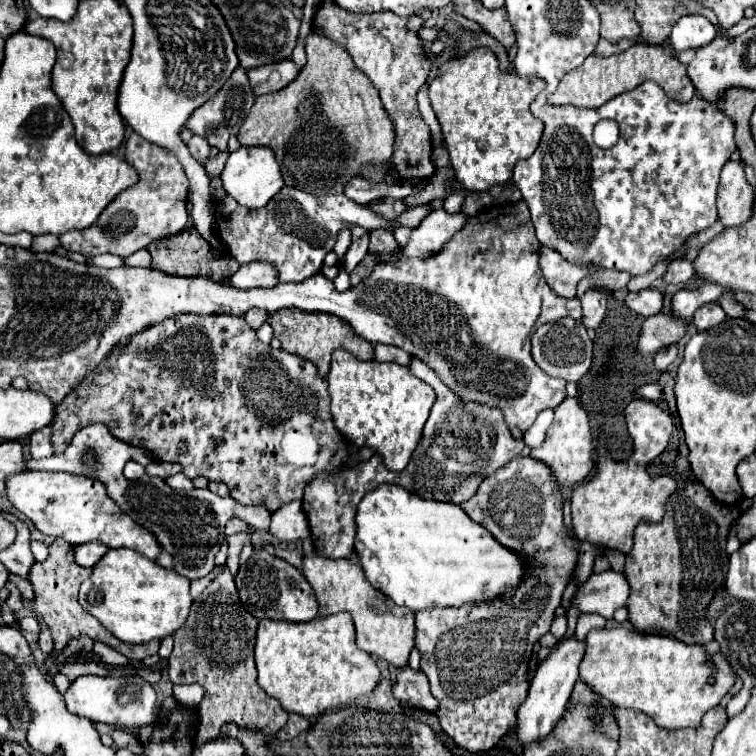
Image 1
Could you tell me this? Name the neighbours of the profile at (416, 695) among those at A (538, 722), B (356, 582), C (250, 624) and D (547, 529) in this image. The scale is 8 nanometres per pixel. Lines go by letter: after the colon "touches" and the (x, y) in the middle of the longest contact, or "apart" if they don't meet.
A: apart
B: touches (398, 667)
C: apart
D: touches (430, 690)

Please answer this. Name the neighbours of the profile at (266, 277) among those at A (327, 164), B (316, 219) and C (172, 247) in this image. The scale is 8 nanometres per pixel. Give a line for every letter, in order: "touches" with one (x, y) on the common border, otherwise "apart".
A: apart
B: touches (268, 263)
C: touches (233, 273)

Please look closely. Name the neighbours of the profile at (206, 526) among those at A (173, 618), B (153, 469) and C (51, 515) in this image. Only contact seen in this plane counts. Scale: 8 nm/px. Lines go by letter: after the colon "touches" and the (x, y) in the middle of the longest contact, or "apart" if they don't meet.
A: touches (177, 573)
B: touches (155, 476)
C: touches (106, 495)

